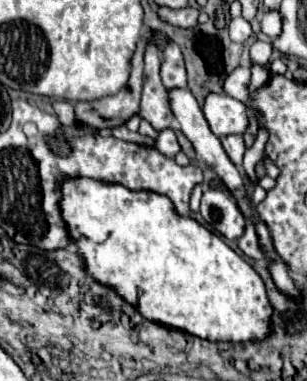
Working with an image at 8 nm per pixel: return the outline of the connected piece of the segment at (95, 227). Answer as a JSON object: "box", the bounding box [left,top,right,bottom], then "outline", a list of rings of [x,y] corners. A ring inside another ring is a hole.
{"box":[61,179,273,343],"outline":[[[69,179],[63,183],[61,211],[69,233],[79,247],[79,255],[85,261],[87,273],[99,283],[115,287],[117,293],[135,305],[145,319],[201,339],[229,343],[259,341],[271,331],[273,307],[267,299],[265,283],[255,269],[227,247],[220,235],[201,227],[195,219],[177,215],[173,203],[165,195],[129,191],[123,185],[101,183],[95,179]]]}

